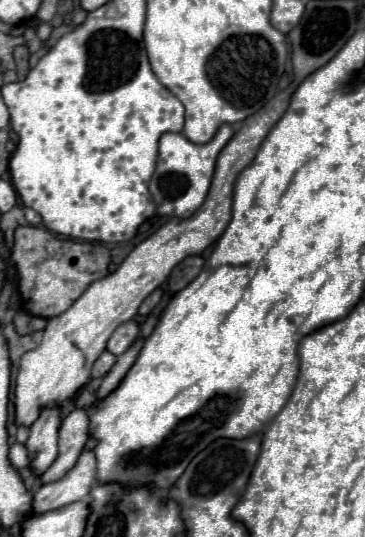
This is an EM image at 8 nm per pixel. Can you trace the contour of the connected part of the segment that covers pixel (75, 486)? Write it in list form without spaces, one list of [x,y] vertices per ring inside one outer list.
[[[90,437],[84,451],[80,453],[76,465],[58,481],[44,483],[32,501],[32,509],[36,513],[44,513],[50,509],[58,509],[76,501],[84,501],[88,495],[88,487],[96,481],[96,457],[94,447],[96,439]]]

